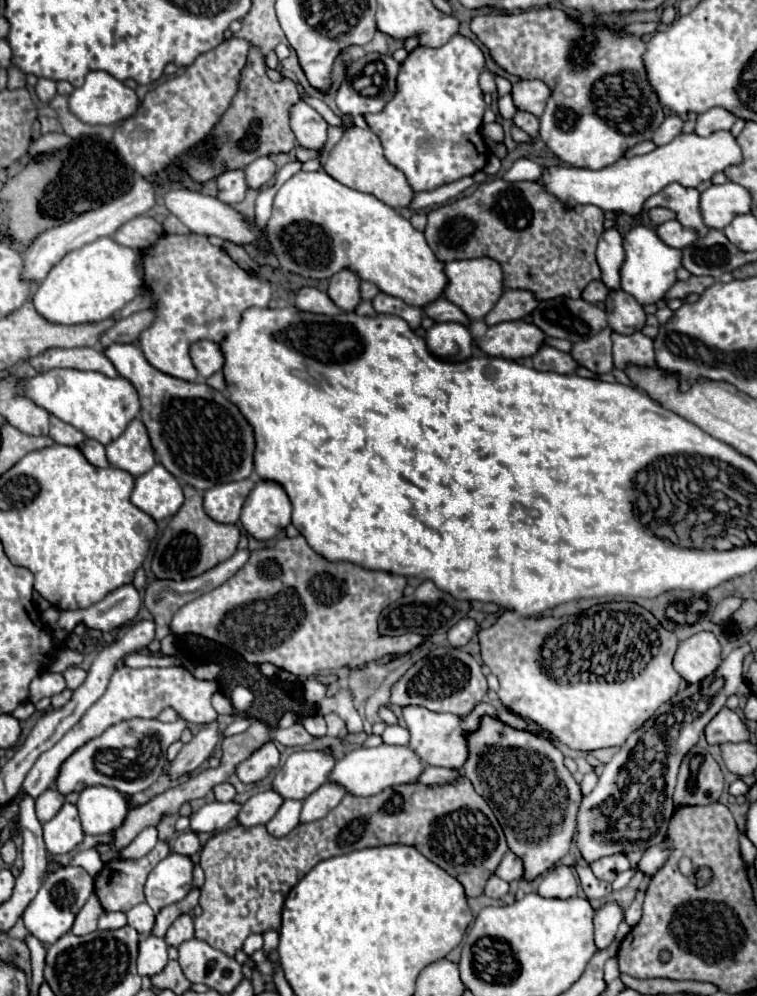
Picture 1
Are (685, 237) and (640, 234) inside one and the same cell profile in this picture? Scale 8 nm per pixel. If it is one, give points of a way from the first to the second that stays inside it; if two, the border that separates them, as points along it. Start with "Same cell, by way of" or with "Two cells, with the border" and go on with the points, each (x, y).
Two cells, with the border (656, 228), (659, 237), (661, 237), (661, 239), (667, 245), (682, 250)

